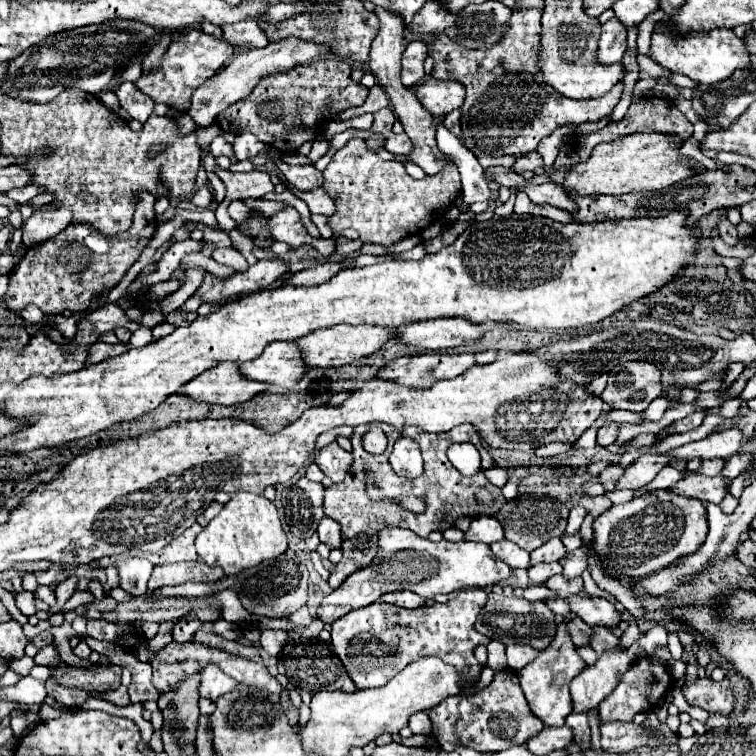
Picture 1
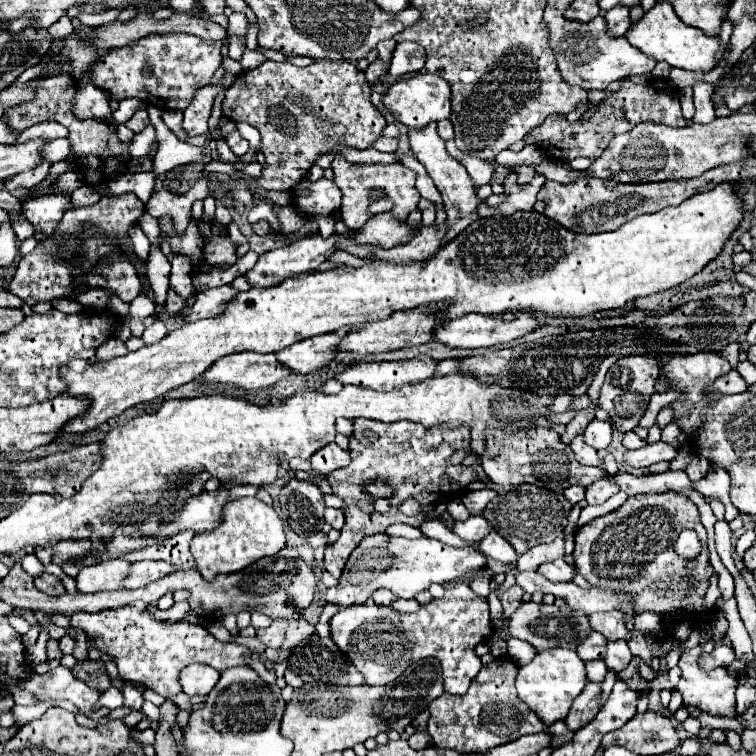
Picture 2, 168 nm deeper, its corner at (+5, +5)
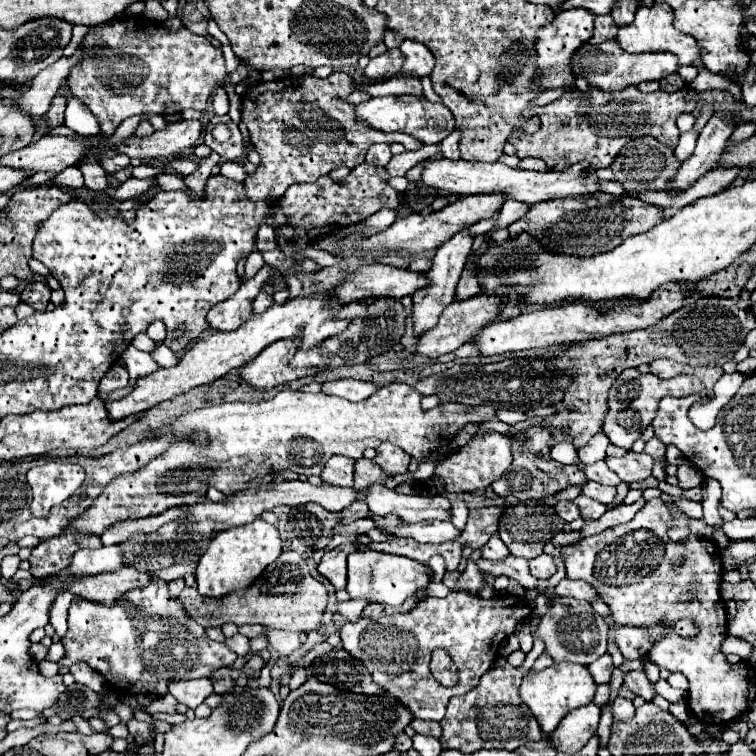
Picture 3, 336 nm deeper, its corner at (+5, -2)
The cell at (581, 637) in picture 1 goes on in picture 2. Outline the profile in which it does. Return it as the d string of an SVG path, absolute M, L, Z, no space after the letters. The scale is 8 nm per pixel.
M589 632L589 636L579 644L577 654L581 660L595 660L595 658L603 658L605 656L605 644L607 640L599 634L599 632Z

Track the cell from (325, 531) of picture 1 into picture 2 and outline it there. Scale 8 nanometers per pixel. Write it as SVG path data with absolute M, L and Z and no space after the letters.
M327 508L327 510L325 510L325 522L331 524L331 528L341 530L341 528L343 528L343 522L345 522L345 516L343 516L343 512L337 510L337 508Z

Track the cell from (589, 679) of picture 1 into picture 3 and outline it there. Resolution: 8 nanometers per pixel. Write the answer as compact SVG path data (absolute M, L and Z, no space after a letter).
M589 703L585 707L571 711L559 723L557 731L549 735L555 749L561 753L569 753L569 755L577 753L597 733L599 715L601 715L601 709L595 703Z

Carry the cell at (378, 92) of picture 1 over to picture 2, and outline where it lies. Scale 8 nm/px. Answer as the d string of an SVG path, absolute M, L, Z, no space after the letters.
M375 60L375 62L369 64L369 68L365 70L365 77L371 86L373 86L373 82L378 80L382 74L384 75L385 72L387 72L385 68L387 68L387 66L385 66L381 60Z

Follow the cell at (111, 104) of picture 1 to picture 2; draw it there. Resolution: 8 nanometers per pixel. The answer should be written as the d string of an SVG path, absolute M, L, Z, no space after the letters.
M81 80L77 86L77 96L73 102L73 112L79 118L101 118L111 120L111 104L109 94L97 86L93 86L89 80Z

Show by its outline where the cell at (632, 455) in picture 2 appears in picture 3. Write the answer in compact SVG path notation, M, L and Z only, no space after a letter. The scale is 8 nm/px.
M629 451L625 457L607 457L607 467L617 473L625 483L643 481L651 475L653 459L647 453L633 453Z

